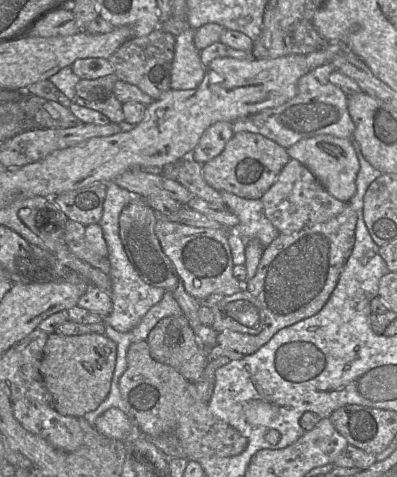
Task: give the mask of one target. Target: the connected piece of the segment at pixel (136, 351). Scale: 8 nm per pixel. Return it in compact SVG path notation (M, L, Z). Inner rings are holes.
M146 340L132 343L129 346L127 368L120 377L119 390L142 434L145 436L155 436L162 433L175 434L185 452L184 458L188 460L198 461L201 458L209 457L232 457L241 454L247 447L248 440L246 437L210 412L208 404L199 397L195 383L188 381L173 367L160 363L151 357Z

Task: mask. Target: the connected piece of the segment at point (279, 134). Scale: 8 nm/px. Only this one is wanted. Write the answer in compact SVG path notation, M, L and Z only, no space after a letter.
M332 62L325 63L301 76L297 82L297 94L273 108L238 118L232 122L234 134L241 131L259 133L288 148L301 139L320 134L352 139L355 125L347 108L347 95L329 81L329 75L336 70Z

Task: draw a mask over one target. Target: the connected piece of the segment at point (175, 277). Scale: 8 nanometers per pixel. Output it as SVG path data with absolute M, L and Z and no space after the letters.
M135 197L124 207L119 217L119 235L124 251L140 278L149 285L172 293L191 327L197 328L202 325L198 317L199 300L186 292L176 268L162 250L154 231L157 219L158 213L142 197Z

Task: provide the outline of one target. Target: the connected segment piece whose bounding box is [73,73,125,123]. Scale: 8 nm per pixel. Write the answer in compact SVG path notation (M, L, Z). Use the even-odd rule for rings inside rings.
M113 73L96 79L80 79L75 86L74 102L101 112L113 123L125 121L122 103L114 94L118 78Z

